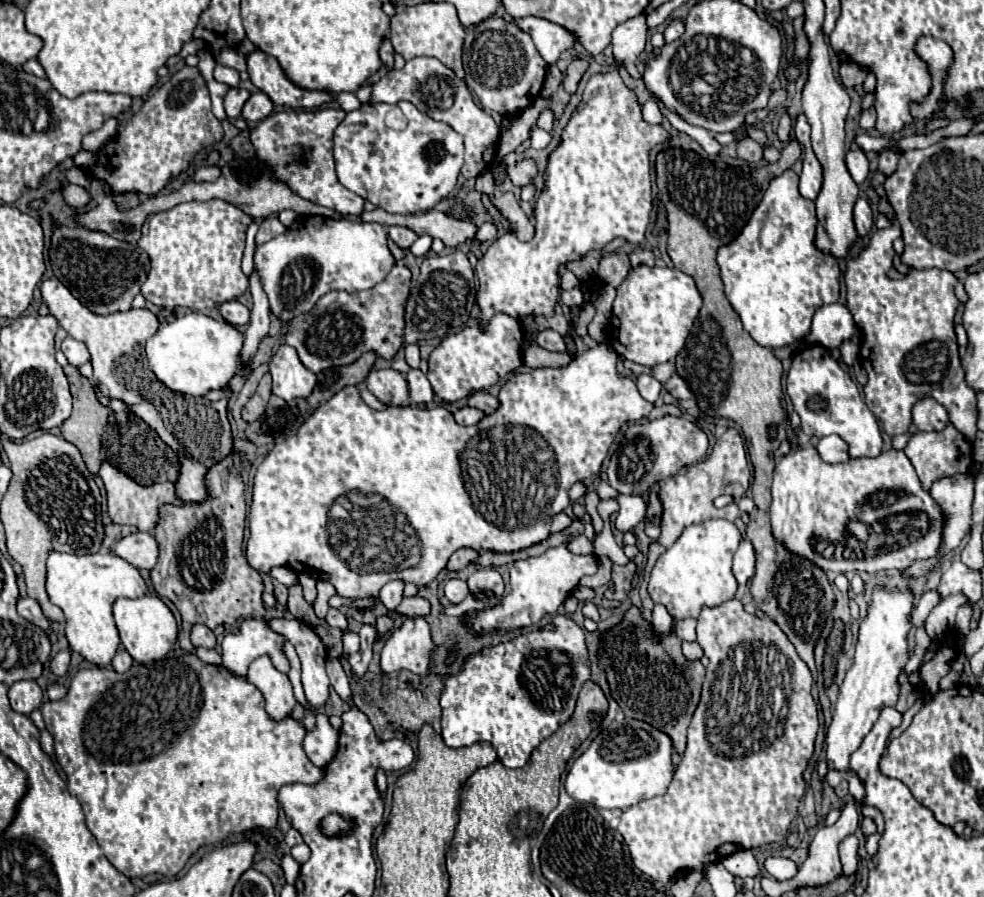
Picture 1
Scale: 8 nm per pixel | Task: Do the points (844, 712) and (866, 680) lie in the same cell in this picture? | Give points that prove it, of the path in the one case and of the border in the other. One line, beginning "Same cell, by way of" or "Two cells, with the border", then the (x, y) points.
Same cell, by way of (847, 704)

